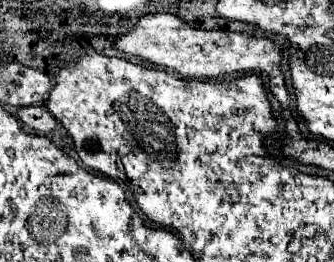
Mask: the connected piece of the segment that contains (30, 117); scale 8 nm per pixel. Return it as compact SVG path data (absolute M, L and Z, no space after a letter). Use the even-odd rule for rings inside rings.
M39 105L19 109L17 117L23 125L27 125L29 129L33 129L39 135L49 135L55 129L55 125L57 125L55 117L47 109L43 109Z

